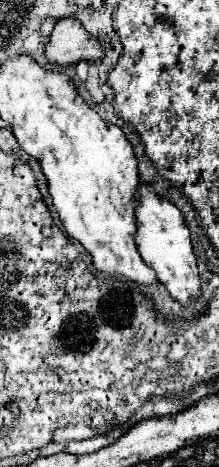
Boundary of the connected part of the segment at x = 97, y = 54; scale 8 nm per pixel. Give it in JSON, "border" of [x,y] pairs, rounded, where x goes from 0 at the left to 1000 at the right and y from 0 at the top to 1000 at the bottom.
{"border":[[[274,41],[210,92],[210,126],[256,143],[347,139],[356,131],[457,131],[475,122],[475,105],[447,84],[402,75],[384,58],[347,41]]]}

